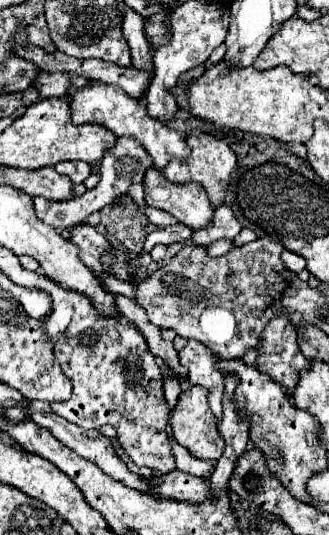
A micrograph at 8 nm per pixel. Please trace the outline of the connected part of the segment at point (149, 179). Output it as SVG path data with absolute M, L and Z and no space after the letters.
M150 167L144 175L144 193L146 205L172 213L192 231L206 229L212 221L214 207L208 201L202 185L196 185L192 181L176 185Z

